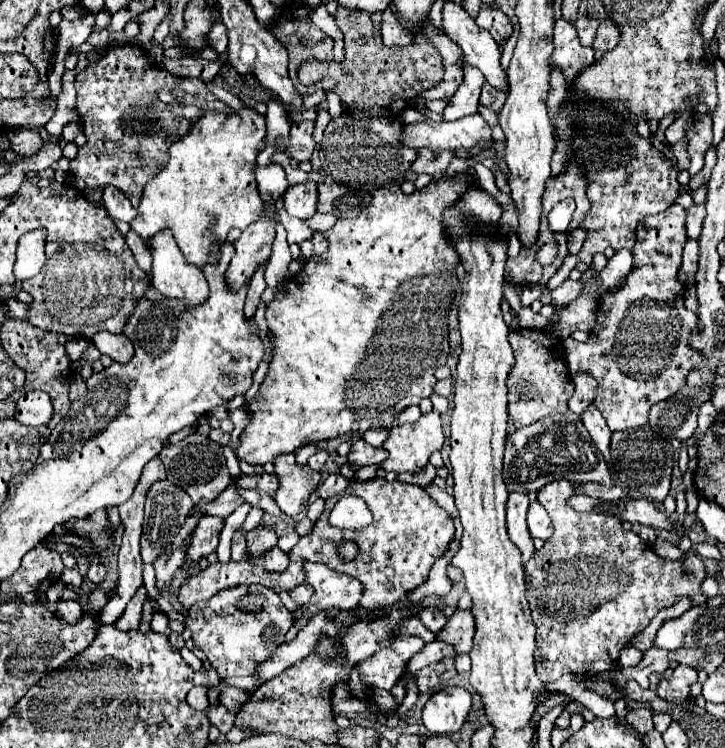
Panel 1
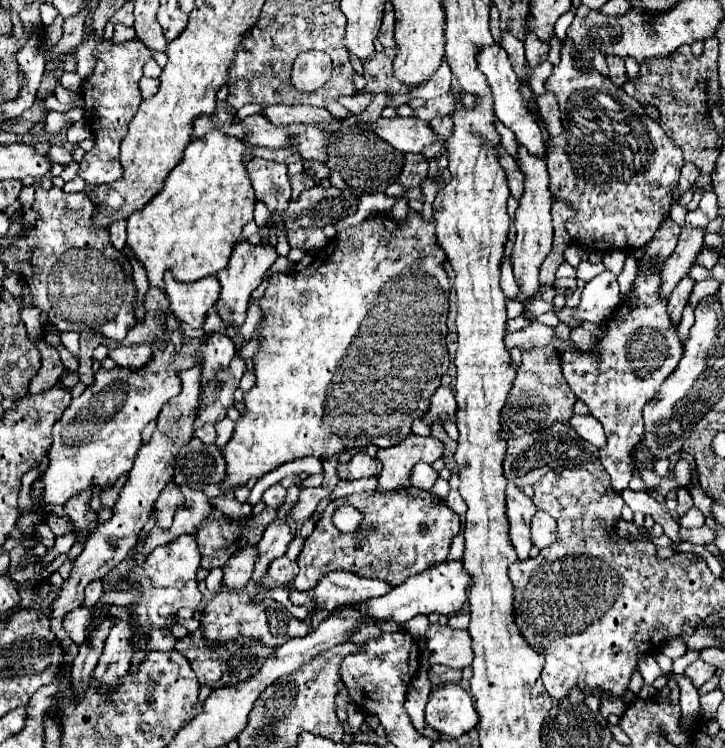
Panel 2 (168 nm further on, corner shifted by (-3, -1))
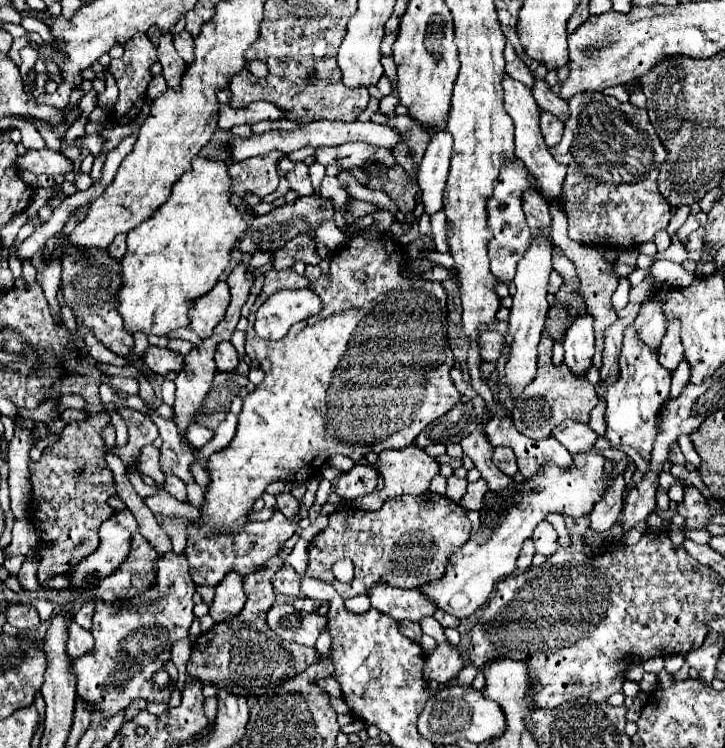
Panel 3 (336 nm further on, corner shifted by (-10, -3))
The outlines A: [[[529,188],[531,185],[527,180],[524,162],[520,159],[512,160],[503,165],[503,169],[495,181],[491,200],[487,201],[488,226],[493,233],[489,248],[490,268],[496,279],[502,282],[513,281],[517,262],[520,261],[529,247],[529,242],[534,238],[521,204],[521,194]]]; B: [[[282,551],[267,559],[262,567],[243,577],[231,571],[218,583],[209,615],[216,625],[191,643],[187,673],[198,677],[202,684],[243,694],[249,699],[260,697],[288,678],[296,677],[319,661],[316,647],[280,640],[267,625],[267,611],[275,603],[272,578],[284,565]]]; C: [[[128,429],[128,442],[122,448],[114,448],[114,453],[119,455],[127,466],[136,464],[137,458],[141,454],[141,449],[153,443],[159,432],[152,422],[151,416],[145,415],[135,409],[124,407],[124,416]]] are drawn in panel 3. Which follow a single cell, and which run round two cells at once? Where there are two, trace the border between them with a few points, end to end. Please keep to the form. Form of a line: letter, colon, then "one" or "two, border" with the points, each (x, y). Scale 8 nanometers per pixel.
A: one
B: two, border (244, 577), (242, 580), (245, 592), (243, 606), (237, 613), (216, 623)
C: one

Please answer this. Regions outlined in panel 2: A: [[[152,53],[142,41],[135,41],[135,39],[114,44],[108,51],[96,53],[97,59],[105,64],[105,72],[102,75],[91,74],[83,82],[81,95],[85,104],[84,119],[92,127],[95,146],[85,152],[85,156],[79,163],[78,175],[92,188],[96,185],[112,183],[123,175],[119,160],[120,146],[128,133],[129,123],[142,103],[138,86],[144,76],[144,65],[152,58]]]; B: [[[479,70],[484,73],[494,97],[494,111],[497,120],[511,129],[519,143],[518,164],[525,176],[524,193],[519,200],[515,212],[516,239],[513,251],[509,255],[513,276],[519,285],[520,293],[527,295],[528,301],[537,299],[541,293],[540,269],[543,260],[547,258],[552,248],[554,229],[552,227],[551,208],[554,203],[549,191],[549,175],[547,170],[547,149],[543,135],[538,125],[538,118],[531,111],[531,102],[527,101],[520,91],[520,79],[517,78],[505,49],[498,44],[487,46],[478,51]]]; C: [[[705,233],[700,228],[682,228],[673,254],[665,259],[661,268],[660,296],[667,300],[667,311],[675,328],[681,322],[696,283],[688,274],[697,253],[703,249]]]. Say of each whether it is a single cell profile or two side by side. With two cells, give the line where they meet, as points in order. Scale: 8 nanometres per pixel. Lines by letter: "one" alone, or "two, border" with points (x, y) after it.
A: one
B: two, border (520, 146), (523, 146), (531, 154), (545, 159)
C: two, border (687, 276), (672, 289), (667, 300)

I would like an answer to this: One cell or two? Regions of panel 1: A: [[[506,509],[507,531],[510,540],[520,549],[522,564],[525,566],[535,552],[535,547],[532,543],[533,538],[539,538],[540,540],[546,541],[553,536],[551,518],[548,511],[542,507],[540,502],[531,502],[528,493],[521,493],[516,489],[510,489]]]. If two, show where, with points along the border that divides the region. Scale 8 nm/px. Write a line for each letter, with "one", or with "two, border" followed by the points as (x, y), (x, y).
A: two, border (531, 502), (526, 510), (526, 524), (532, 539)

